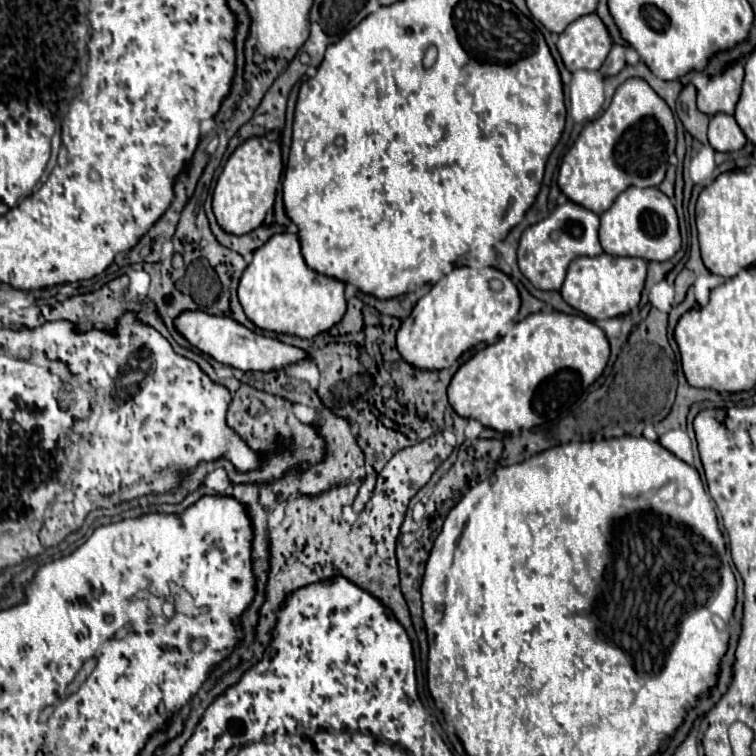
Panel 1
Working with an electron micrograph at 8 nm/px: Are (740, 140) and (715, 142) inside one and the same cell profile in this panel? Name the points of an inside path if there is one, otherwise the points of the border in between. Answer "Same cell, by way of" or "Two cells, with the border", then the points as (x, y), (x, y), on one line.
Same cell, by way of (727, 137)

